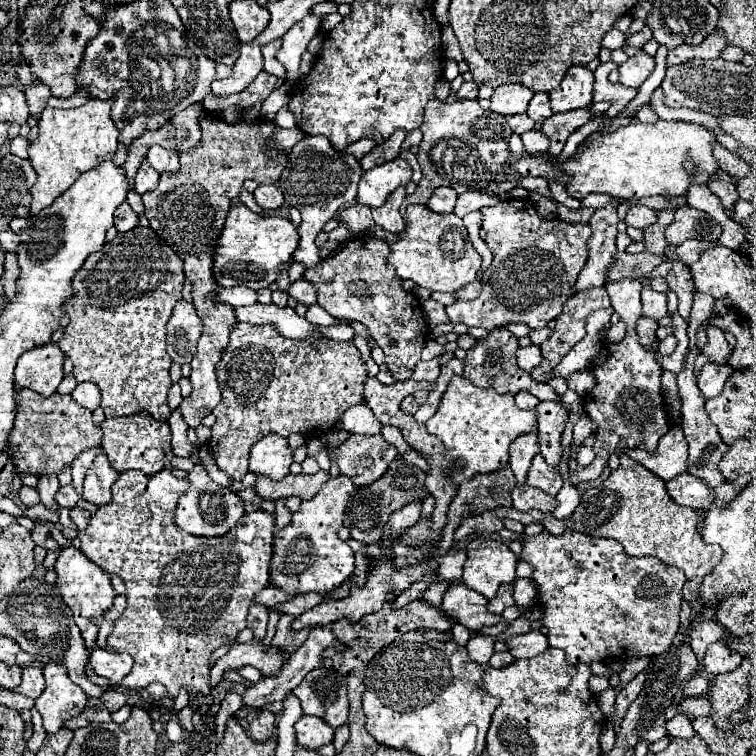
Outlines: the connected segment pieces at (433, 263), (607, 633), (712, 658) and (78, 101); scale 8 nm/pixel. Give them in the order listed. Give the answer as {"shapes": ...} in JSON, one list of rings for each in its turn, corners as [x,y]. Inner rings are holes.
{"shapes":[[[[407,205],[407,219],[409,225],[401,233],[401,239],[391,245],[391,255],[387,261],[395,267],[395,273],[401,279],[411,279],[419,287],[443,293],[453,293],[475,281],[481,267],[481,255],[467,239],[461,217],[455,213],[435,213],[425,205]]],[[[567,517],[565,525],[567,527],[565,527],[563,535],[553,535],[549,531],[543,531],[543,533],[531,535],[531,537],[523,535],[523,551],[519,555],[519,561],[525,561],[525,563],[529,563],[533,567],[531,579],[537,585],[537,599],[539,599],[539,607],[543,611],[541,625],[545,625],[547,631],[549,631],[549,645],[563,649],[565,655],[567,655],[567,663],[569,665],[579,665],[579,663],[591,665],[595,661],[629,661],[633,657],[655,657],[655,655],[665,653],[669,649],[673,637],[677,635],[677,629],[679,629],[679,611],[681,611],[681,601],[683,601],[681,587],[687,581],[683,571],[675,569],[675,567],[669,567],[669,565],[661,563],[655,557],[641,557],[641,559],[639,557],[631,557],[631,555],[627,555],[623,551],[623,547],[615,539],[599,539],[599,537],[591,537],[591,535],[579,533],[579,531],[575,531],[573,517]]],[[[719,641],[719,643],[711,643],[707,647],[703,665],[709,675],[721,675],[721,673],[737,669],[741,661],[743,661],[743,657],[737,651],[729,649],[727,645],[721,645],[721,641]]],[[[79,89],[69,101],[57,101],[55,97],[51,97],[51,101],[47,103],[47,107],[61,107],[61,109],[65,109],[65,107],[79,107],[79,105],[83,105],[87,99],[89,99],[89,91],[87,91],[87,89]]]]}

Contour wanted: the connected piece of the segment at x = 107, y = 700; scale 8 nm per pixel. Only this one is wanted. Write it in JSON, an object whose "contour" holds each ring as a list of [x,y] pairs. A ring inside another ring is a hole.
{"contour":[[[107,689],[107,693],[103,693],[103,697],[101,697],[101,701],[103,701],[103,705],[113,713],[113,711],[117,711],[117,709],[121,709],[125,703],[127,703],[127,695],[125,693],[121,693],[121,691],[117,691],[117,689]]]}

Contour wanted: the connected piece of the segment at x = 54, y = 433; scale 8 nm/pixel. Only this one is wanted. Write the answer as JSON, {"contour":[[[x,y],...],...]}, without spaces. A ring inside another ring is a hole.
{"contour":[[[17,389],[15,401],[15,427],[7,435],[7,451],[11,453],[9,459],[17,473],[31,473],[37,477],[57,475],[61,469],[69,467],[79,453],[101,445],[101,427],[93,423],[92,413],[71,395],[53,393],[51,397],[43,397],[31,389]]]}

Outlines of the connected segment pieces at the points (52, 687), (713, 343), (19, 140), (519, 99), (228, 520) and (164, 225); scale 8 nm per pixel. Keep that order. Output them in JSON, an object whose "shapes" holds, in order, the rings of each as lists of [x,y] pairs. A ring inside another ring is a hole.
{"shapes":[[[[45,665],[45,689],[35,701],[35,709],[43,717],[45,733],[57,733],[63,721],[79,715],[85,709],[87,695],[83,689],[73,685],[63,665]]],[[[711,325],[707,329],[707,339],[709,339],[709,343],[703,349],[703,353],[709,355],[711,361],[715,361],[715,363],[725,363],[727,361],[727,355],[731,353],[731,347],[725,341],[725,333],[719,327],[713,327]]],[[[15,137],[15,139],[9,143],[9,147],[11,147],[11,153],[13,153],[13,155],[17,155],[17,157],[21,157],[21,159],[27,159],[29,141],[27,141],[25,137]]],[[[517,83],[499,85],[491,95],[491,111],[499,115],[525,113],[531,97],[533,97],[533,91],[527,89],[525,85],[517,85]]],[[[195,465],[193,471],[187,475],[187,479],[191,481],[191,489],[177,503],[177,513],[175,513],[177,525],[183,531],[191,535],[199,535],[199,537],[215,537],[215,535],[229,533],[239,523],[239,519],[245,515],[243,501],[239,499],[239,495],[227,487],[217,485],[207,475],[203,465]]],[[[219,115],[203,117],[203,137],[193,151],[185,151],[179,155],[181,169],[177,173],[165,173],[159,179],[155,191],[143,195],[145,215],[151,221],[151,229],[167,241],[167,245],[177,251],[177,255],[185,263],[185,277],[193,285],[193,305],[203,321],[203,333],[197,341],[197,353],[191,361],[191,383],[193,391],[183,403],[179,405],[181,415],[189,427],[199,427],[201,419],[209,415],[217,403],[221,401],[221,389],[215,375],[215,363],[219,361],[223,349],[229,343],[231,329],[235,327],[235,307],[217,301],[217,281],[213,277],[215,265],[215,251],[217,241],[225,225],[225,217],[231,209],[231,201],[239,197],[243,181],[250,179],[259,184],[277,183],[285,165],[287,157],[277,155],[277,159],[269,159],[263,153],[263,143],[271,137],[275,123],[255,121],[247,125],[245,121],[237,125],[227,125],[221,121]]]]}

